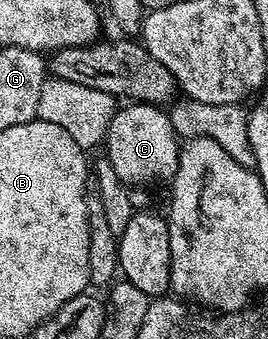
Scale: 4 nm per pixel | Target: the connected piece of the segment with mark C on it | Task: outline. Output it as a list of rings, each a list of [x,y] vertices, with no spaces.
[[[139,102],[117,107],[108,127],[107,144],[106,159],[110,166],[114,166],[114,174],[118,174],[129,189],[148,188],[151,184],[167,185],[178,170],[182,144],[171,125],[169,113],[163,107]]]

